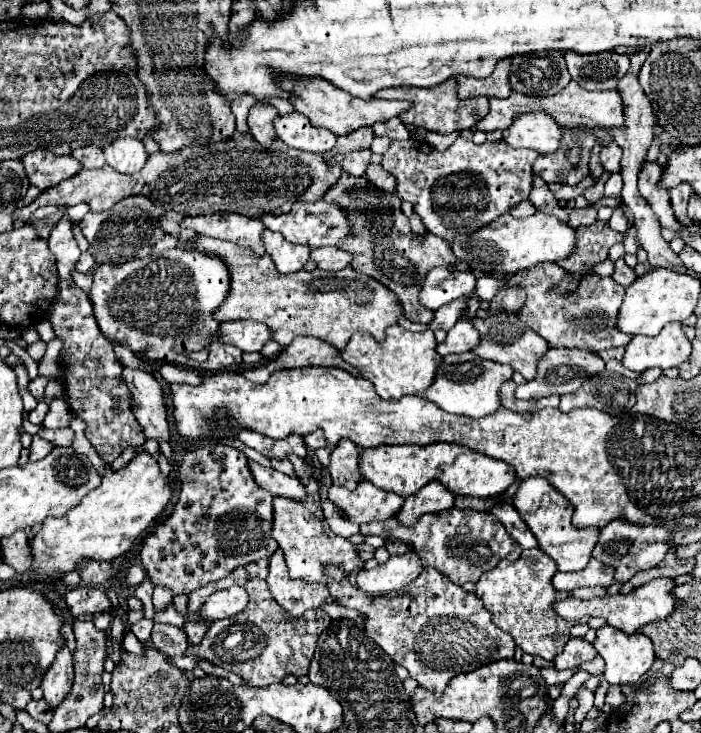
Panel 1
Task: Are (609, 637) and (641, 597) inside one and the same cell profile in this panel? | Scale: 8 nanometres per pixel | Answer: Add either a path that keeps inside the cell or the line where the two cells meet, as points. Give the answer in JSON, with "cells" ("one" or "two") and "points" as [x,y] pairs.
{"cells":"two","points":[[607,623],[610,626],[613,626],[614,628],[617,628],[618,630],[625,632],[626,634],[637,634],[640,631]]}

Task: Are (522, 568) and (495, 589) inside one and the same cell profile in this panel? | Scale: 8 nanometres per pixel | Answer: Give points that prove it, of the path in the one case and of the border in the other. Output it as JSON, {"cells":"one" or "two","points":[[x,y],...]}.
{"cells":"one","points":[[515,580]]}

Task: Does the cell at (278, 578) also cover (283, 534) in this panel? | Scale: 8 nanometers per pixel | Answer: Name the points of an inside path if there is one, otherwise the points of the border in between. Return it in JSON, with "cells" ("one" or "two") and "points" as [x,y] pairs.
{"cells":"two","points":[[279,547],[284,555],[285,565],[288,565],[290,576],[294,580],[324,583],[327,585]]}

